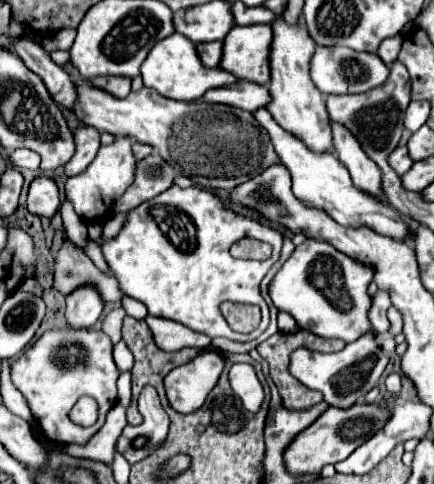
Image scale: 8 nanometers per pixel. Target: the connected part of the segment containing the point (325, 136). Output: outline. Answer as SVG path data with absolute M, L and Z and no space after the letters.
M281 17L273 23L273 45L271 45L271 83L269 93L273 101L269 103L269 113L273 119L285 127L291 135L297 135L311 151L325 153L333 151L333 135L329 125L329 115L325 109L325 95L317 91L315 83L309 79L309 59L313 57L315 43L307 33L305 23L287 25Z

